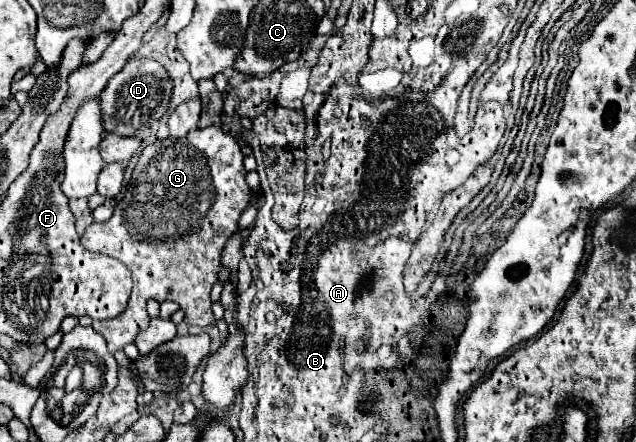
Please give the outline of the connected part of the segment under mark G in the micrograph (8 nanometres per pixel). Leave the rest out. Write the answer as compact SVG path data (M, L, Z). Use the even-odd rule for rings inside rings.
M222 125L192 129L184 139L162 139L152 145L146 145L140 151L140 159L134 167L128 185L118 195L118 203L114 207L112 217L106 223L92 223L86 229L86 233L82 235L82 247L122 261L130 269L134 279L126 311L110 321L94 321L94 329L98 329L98 333L106 337L110 353L116 353L118 349L124 349L124 345L134 343L134 337L148 327L148 299L176 301L186 313L186 325L204 327L214 323L210 289L218 281L218 269L222 267L220 253L228 237L238 231L236 223L240 213L246 205L254 201L254 195L244 181L246 169L242 159L244 155L240 151L240 143Z

